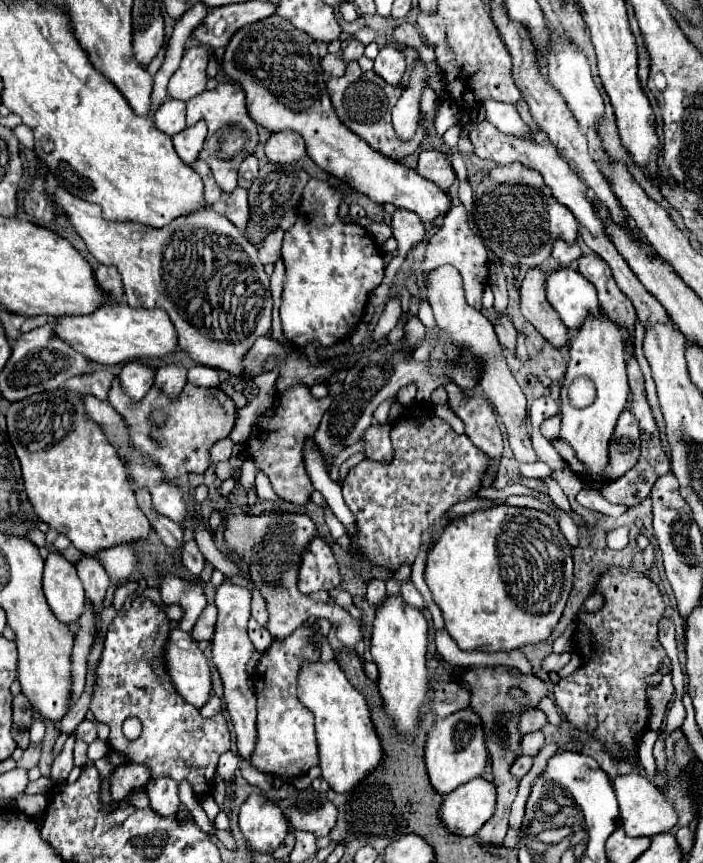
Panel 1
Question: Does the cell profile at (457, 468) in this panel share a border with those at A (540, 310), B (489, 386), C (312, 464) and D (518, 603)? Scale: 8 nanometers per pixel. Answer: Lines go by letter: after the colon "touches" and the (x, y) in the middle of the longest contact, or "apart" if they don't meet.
A: apart
B: apart
C: touches (349, 510)
D: touches (440, 535)

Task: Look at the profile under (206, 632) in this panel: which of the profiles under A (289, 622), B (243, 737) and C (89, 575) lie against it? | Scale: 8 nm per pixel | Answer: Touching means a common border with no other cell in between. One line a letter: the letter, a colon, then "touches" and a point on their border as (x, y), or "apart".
A: apart
B: touches (215, 622)
C: apart

